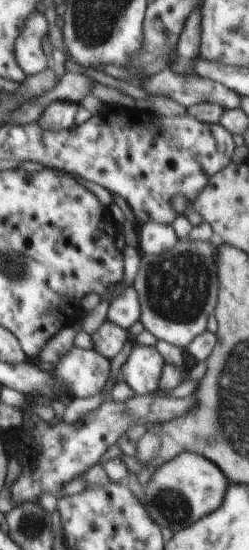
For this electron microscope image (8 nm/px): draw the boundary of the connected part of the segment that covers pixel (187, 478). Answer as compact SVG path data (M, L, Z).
M182 452L163 463L145 485L145 508L161 528L167 527L176 533L217 510L223 502L227 484L228 478L214 462L197 453Z

